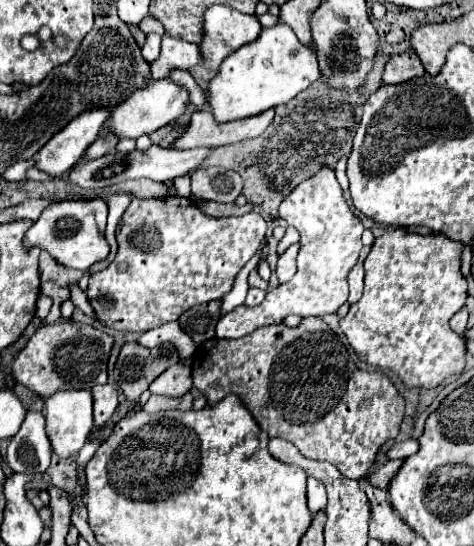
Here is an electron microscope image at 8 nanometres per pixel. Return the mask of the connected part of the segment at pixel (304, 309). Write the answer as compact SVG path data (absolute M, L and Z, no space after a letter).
M322 169L312 179L306 179L304 183L294 187L286 201L282 201L278 215L300 233L296 275L288 283L268 291L266 299L260 305L256 307L240 305L226 313L216 323L216 337L238 339L256 331L262 325L280 323L290 313L296 313L300 317L308 315L322 317L326 313L336 313L338 307L348 299L346 277L358 261L364 225L360 217L356 217L356 213L348 207L334 171Z

